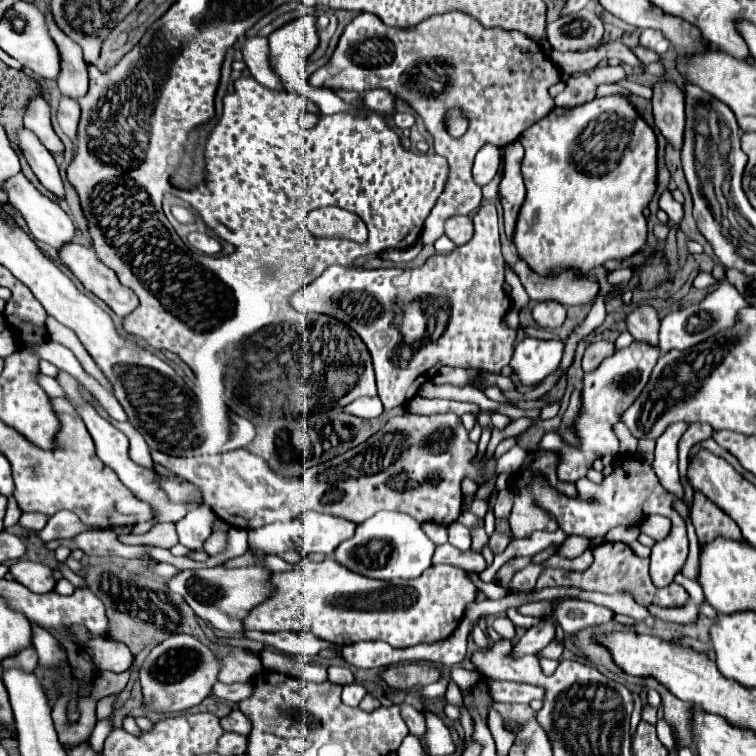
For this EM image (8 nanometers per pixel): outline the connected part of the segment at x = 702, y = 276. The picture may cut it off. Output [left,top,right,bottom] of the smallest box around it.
[693,271,717,289]

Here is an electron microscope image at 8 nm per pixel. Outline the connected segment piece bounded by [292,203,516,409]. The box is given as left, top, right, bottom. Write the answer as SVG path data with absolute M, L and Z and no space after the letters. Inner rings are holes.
M484 203L472 221L474 235L468 243L452 253L428 257L420 269L408 273L404 285L398 283L394 287L394 269L346 269L332 265L292 297L292 305L300 313L334 315L362 337L374 361L384 409L406 405L418 393L420 379L442 365L498 373L510 363L516 331L504 325L510 297L502 289L504 257L496 255L496 205ZM372 287L384 287L384 291L376 289L376 301L382 301L382 311L372 307Z

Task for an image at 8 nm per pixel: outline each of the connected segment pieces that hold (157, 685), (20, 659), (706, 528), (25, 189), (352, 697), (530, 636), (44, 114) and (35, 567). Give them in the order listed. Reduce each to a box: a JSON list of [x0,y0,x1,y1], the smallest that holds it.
[[140,633,222,713],[2,647,38,673],[690,491,744,547],[6,173,76,251],[342,685,366,707],[512,621,554,657],[24,97,64,155],[10,559,56,593]]

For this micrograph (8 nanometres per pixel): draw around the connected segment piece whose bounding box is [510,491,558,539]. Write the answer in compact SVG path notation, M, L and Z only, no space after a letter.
M524 491L516 493L514 507L510 513L510 527L516 539L528 539L534 531L556 531L556 519L544 513L532 503L532 497Z

